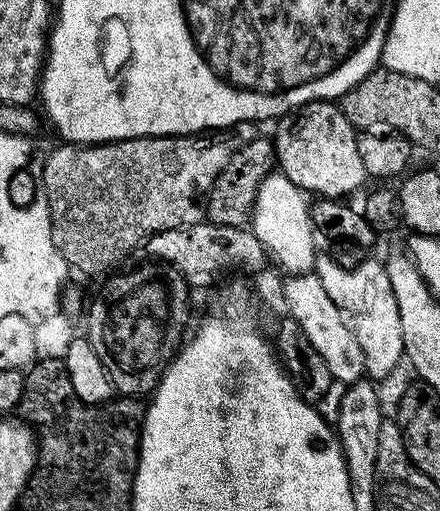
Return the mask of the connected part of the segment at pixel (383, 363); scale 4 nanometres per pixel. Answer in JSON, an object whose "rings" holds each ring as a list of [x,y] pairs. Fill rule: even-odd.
{"rings":[[[320,255],[316,259],[314,274],[321,280],[327,294],[330,295],[341,312],[350,318],[350,324],[357,335],[358,344],[362,347],[362,352],[365,355],[365,374],[372,379],[381,379],[388,372],[393,371],[405,354],[398,303],[395,302],[394,291],[391,290],[385,266],[380,261],[378,263],[372,259],[366,259],[358,267],[347,269],[346,267],[338,267],[338,263],[334,263],[332,257]]]}

